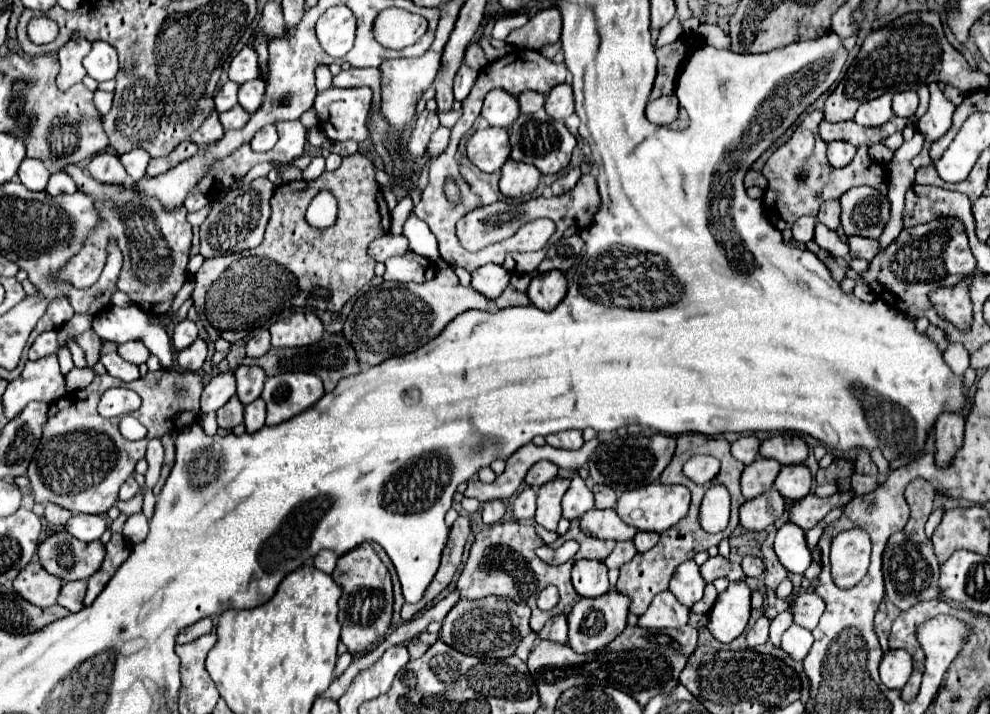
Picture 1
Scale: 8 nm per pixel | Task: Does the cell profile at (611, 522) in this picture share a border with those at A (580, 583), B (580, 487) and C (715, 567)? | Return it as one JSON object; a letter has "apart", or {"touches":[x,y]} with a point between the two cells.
{"A":"apart","B":{"touches":[586,512]},"C":"apart"}

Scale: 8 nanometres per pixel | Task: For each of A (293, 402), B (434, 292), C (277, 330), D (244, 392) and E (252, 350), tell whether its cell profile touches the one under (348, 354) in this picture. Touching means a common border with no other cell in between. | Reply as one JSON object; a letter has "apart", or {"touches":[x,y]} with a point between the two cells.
{"A":{"touches":[302,371]},"B":{"touches":[352,347]},"C":{"touches":[299,347]},"D":{"touches":[257,366]},"E":{"touches":[258,356]}}

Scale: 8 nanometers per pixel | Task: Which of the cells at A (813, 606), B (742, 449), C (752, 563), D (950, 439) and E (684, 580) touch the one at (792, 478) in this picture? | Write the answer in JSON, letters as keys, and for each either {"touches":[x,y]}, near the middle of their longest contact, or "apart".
{"A":"apart","B":"apart","C":"apart","D":"apart","E":"apart"}

